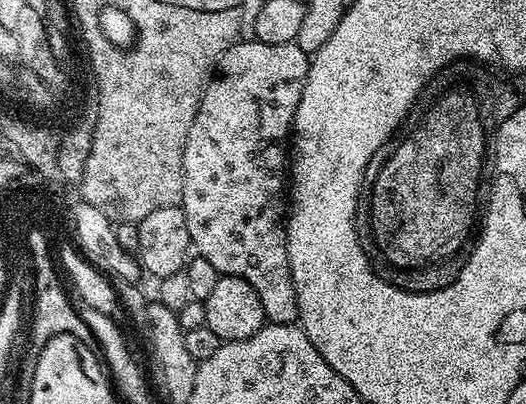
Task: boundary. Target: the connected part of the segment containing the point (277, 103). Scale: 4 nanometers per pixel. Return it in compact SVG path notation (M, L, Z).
M246 39L225 52L212 79L202 90L202 101L184 146L184 190L180 206L188 218L190 243L197 255L208 258L223 276L244 278L244 282L260 294L269 323L292 324L298 320L298 299L292 282L284 223L284 193L288 188L286 139L292 136L294 115L308 78L310 56L295 43L272 46L268 42Z

